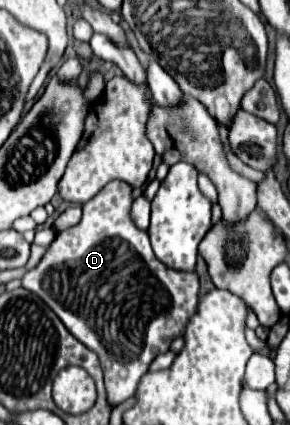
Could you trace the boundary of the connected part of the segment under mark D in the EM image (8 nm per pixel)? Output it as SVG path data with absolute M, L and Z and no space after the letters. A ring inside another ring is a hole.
M114 180L114 182L110 182L108 186L104 186L104 190L100 190L90 202L84 204L84 214L82 214L80 224L76 224L76 226L70 228L70 230L60 232L60 234L54 238L54 242L50 244L46 256L40 260L40 264L38 264L36 268L28 270L28 272L22 276L22 288L26 288L26 290L34 292L36 296L40 296L40 298L56 312L56 316L64 322L64 326L68 328L68 332L70 332L74 338L78 338L84 346L88 346L92 352L98 354L100 364L102 364L102 370L104 370L106 394L108 394L112 406L118 406L118 404L126 402L126 400L130 398L130 394L136 392L136 386L138 386L140 378L148 372L150 362L152 362L158 354L166 352L166 350L170 348L170 342L172 342L174 338L178 338L180 334L184 334L184 328L186 328L188 318L196 312L198 288L200 288L200 286L198 286L198 276L196 276L196 272L180 272L180 270L166 268L166 266L154 256L154 252L152 252L152 248L150 248L148 232L146 232L146 230L140 230L138 226L134 226L134 222L132 222L132 218L130 218L130 206L132 206L132 202L134 202L134 198L132 198L132 188L130 188L126 182Z

